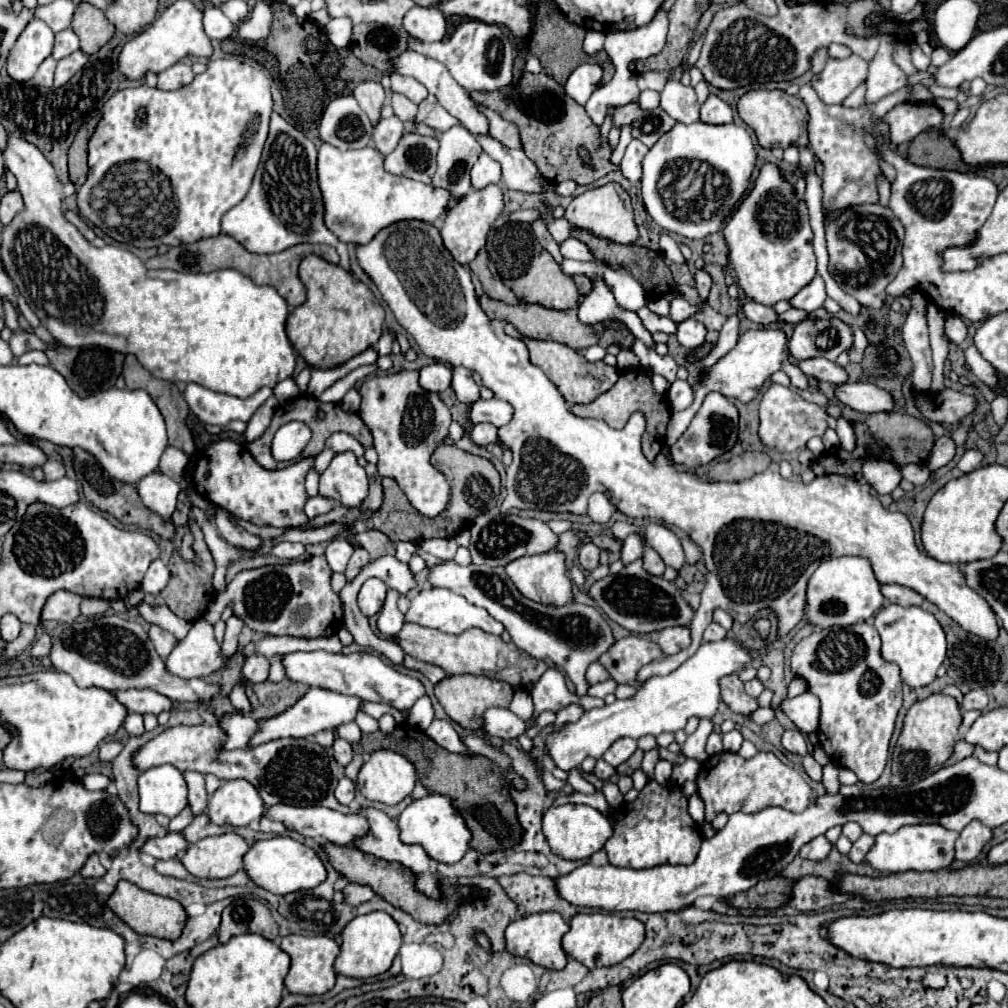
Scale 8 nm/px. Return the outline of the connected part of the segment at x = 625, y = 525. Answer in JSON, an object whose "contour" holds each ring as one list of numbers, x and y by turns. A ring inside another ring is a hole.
{"contour":[[615,522,615,524,611,526,611,532,617,540,625,540,627,534,633,532,633,530,635,530,635,526,629,524,629,522]]}

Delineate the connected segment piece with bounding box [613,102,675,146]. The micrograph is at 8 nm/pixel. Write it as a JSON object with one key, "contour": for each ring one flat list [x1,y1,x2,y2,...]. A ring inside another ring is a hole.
{"contour":[[629,102,613,110,613,126,617,128,629,126,633,138,641,140,645,146,655,144,655,140,659,140,659,136,667,132,671,124,675,124,675,120,667,116,667,112,663,112,661,108,643,110,639,102]]}

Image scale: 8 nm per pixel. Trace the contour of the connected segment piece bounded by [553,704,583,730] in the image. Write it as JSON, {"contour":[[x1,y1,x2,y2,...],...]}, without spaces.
{"contour":[[571,704,571,708,563,708,557,712,557,718,555,718,555,724,553,724,553,730,561,730,565,724,573,724,579,720,579,716,583,716,583,708]]}

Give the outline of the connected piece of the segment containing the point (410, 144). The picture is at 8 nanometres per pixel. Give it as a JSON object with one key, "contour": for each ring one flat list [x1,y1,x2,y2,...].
{"contour":[[415,132,403,134,391,154,385,156,385,170,389,174,407,176,423,184,431,184,437,166,439,142,435,136,421,136]]}

